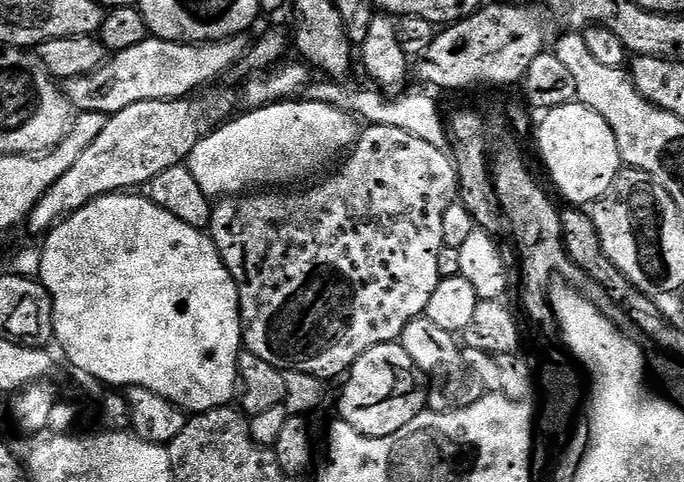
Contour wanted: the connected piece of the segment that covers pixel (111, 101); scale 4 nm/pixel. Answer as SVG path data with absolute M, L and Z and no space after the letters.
M241 34L228 40L213 40L210 44L179 44L149 38L105 59L90 74L63 81L62 91L77 113L97 112L106 118L118 110L126 110L126 106L134 106L134 102L182 100L208 86L203 84L218 79L235 64L239 65L250 48L248 38Z

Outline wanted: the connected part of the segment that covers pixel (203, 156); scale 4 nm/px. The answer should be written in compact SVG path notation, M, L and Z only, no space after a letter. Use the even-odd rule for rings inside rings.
M293 98L291 100L282 100L279 104L271 104L265 108L254 108L245 111L243 114L237 115L235 118L228 121L226 124L220 125L209 136L203 136L198 142L198 146L194 146L194 150L188 155L186 166L190 170L190 174L194 174L194 178L198 181L198 186L202 186L202 190L209 198L227 198L230 196L239 196L241 194L251 193L253 190L276 190L281 186L296 186L299 180L304 180L307 176L312 176L315 172L323 173L328 163L341 154L347 153L352 145L358 139L357 117L348 115L340 109L334 109L330 105L324 105L321 99L304 100L305 98Z

